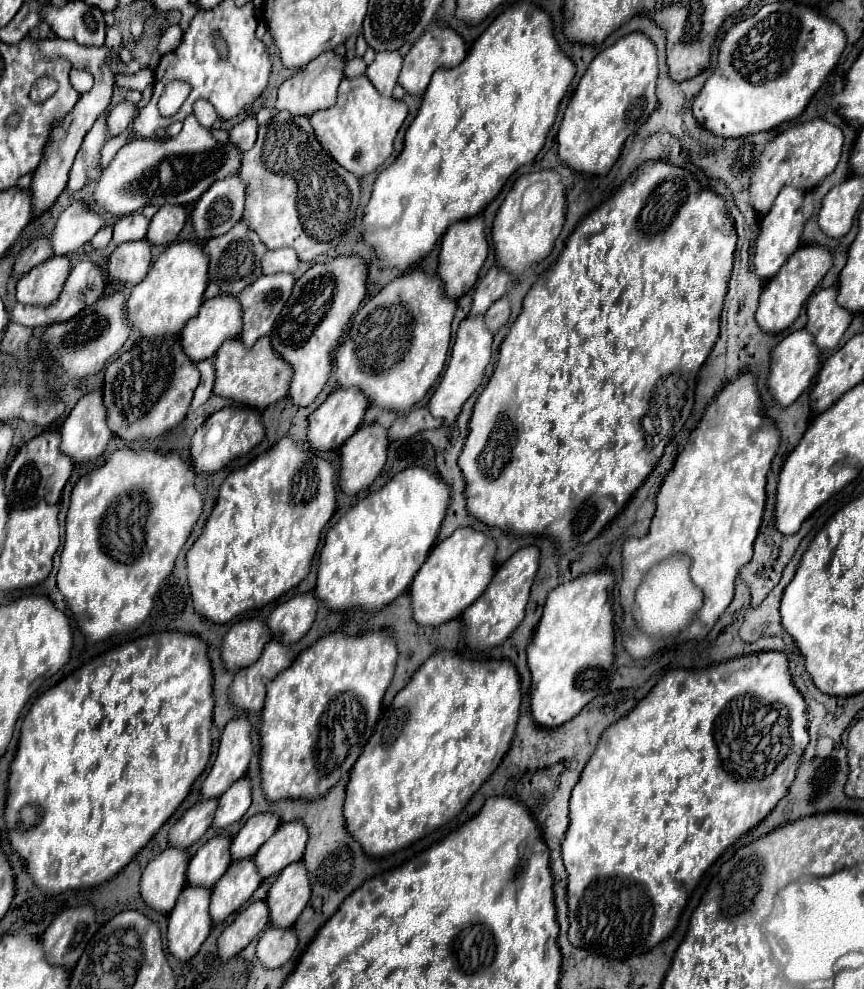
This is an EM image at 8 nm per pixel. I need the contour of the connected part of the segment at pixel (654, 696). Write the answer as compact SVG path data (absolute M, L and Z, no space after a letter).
M769 651L735 657L731 661L701 671L669 671L653 687L653 691L635 705L633 711L629 711L623 719L605 729L595 753L591 755L589 763L581 773L579 783L571 793L571 823L563 839L563 863L569 875L569 941L575 947L587 949L609 959L629 959L631 955L641 955L653 949L675 931L689 893L695 889L701 875L727 851L727 847L731 847L741 835L757 827L785 797L791 781L795 779L803 751L809 743L805 709L805 699L791 681L787 657L783 653Z

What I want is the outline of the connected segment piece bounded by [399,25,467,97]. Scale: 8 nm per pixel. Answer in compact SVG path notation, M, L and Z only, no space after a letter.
M439 25L435 27L433 31L427 31L413 47L411 51L405 55L405 61L403 61L403 69L401 69L401 75L399 75L399 85L409 93L409 95L423 95L429 81L431 81L431 75L435 69L443 67L445 69L451 69L451 67L457 67L467 55L467 47L465 47L465 41L461 35L457 35L453 29L445 27L445 25Z

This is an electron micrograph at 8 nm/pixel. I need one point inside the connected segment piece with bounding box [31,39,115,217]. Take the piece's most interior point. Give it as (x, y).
(50, 178)

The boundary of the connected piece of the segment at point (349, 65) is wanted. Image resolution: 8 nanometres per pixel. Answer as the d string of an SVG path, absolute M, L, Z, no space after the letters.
M353 57L345 63L345 75L347 77L357 77L357 75L363 75L365 73L365 61L359 59L359 57Z

